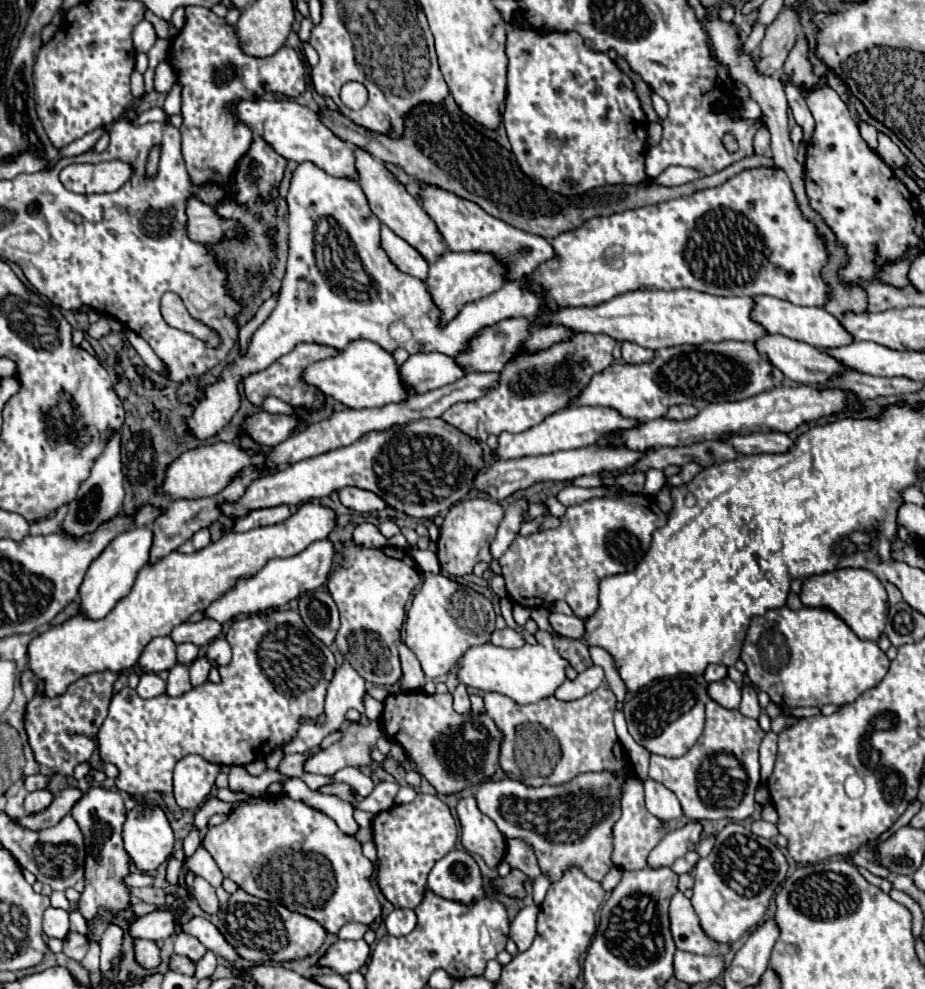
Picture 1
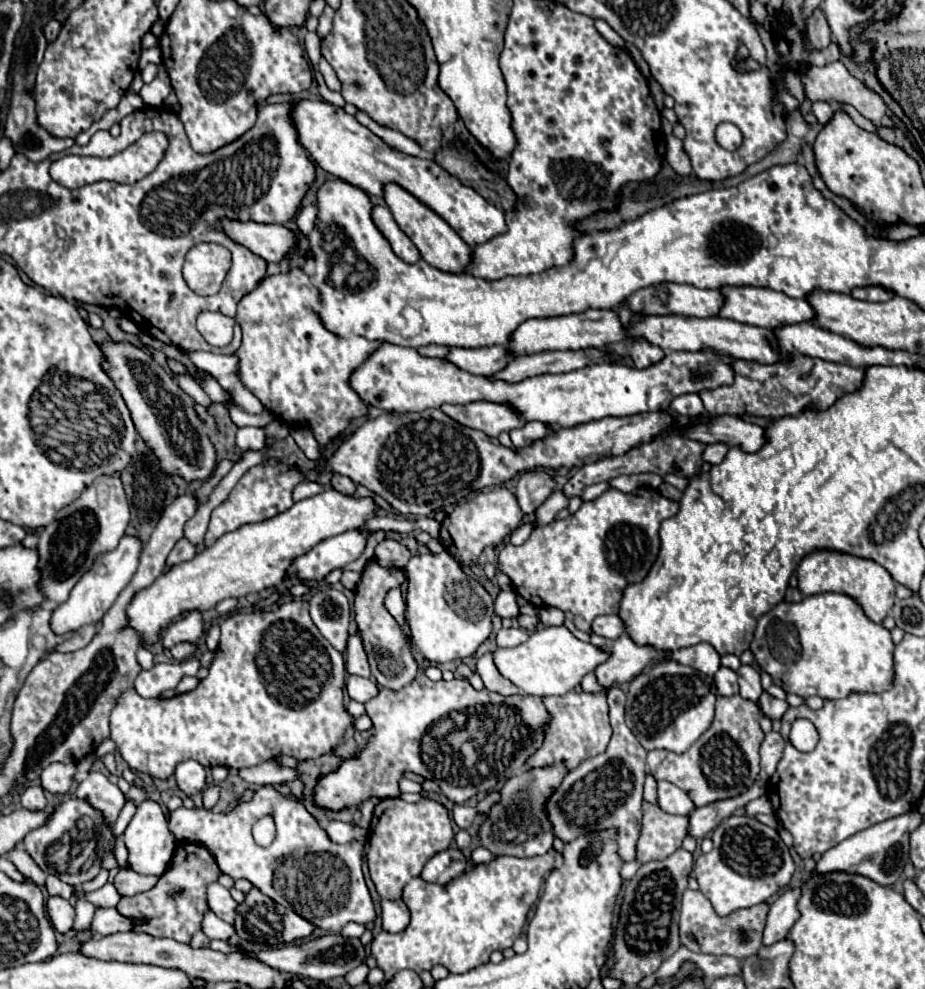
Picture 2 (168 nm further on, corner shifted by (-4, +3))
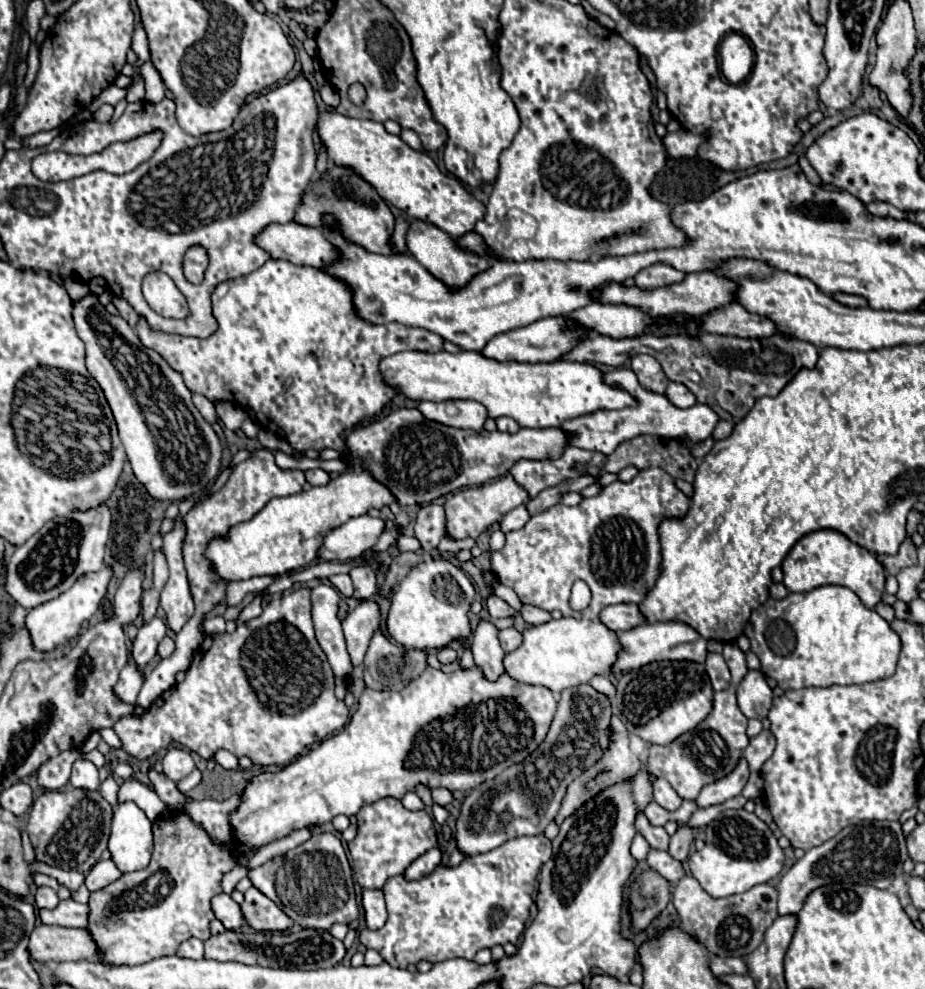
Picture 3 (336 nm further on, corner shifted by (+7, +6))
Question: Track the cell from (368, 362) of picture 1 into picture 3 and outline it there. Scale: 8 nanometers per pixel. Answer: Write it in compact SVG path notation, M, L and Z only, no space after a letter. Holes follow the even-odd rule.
M398 352L386 356L378 364L384 384L398 388L400 394L414 402L440 400L476 400L486 406L490 418L512 416L522 428L552 428L566 420L586 416L598 410L614 410L638 404L618 384L608 384L604 372L582 362L550 362L550 364L500 364L484 358L480 352Z

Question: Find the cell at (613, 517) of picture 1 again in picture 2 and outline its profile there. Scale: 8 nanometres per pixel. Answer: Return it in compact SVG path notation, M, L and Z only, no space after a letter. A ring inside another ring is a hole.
M609 489L609 491L605 491L601 497L597 497L595 501L583 503L577 513L573 513L573 515L569 515L569 517L565 517L565 519L555 519L553 523L543 525L543 527L535 527L535 529L531 531L529 539L527 539L523 545L515 547L515 545L507 543L507 545L499 551L499 565L497 565L497 567L499 567L501 573L505 573L505 575L511 579L513 589L515 589L523 599L527 599L531 605L535 605L535 607L545 607L545 605L549 605L549 607L557 607L557 609L561 609L561 611L571 611L571 613L575 615L575 627L577 627L579 631L589 633L589 631L591 631L591 621L593 621L595 617L599 617L599 615L617 613L617 611L619 611L619 603L621 603L621 595L623 595L625 587L627 587L629 583L641 583L641 581L645 579L645 575L651 571L651 567L653 567L653 563L655 563L655 559L657 559L657 553L659 553L659 527L661 527L661 521L673 517L677 511L679 511L679 501L667 499L667 497L659 495L657 491L643 491L643 495L637 495L637 493L623 493L623 491L619 491L619 489Z

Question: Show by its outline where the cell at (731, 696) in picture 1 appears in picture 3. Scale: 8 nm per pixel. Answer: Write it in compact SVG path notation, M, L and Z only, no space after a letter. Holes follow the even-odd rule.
M708 654L706 658L706 674L710 676L712 688L718 690L726 690L730 686L730 672L728 666L724 662L724 658L720 654Z

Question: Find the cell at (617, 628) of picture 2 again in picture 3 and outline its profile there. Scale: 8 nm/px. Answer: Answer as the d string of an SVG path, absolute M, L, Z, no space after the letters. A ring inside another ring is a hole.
M614 604L614 606L606 606L600 612L600 622L604 626L608 626L612 632L630 630L634 626L644 624L642 614L638 612L636 604Z

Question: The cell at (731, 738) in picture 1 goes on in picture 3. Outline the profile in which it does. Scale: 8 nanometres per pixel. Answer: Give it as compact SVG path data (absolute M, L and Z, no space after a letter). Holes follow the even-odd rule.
M732 684L728 690L714 694L712 712L694 730L682 734L668 746L650 746L644 760L644 770L654 778L668 780L680 798L694 800L706 784L728 776L738 766L748 744L746 726L748 718L738 708L736 688Z

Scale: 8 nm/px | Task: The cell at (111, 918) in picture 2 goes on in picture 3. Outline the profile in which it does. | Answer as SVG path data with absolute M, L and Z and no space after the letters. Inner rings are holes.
M62 900L54 910L38 910L42 924L64 926L64 928L88 928L90 908L76 900Z

